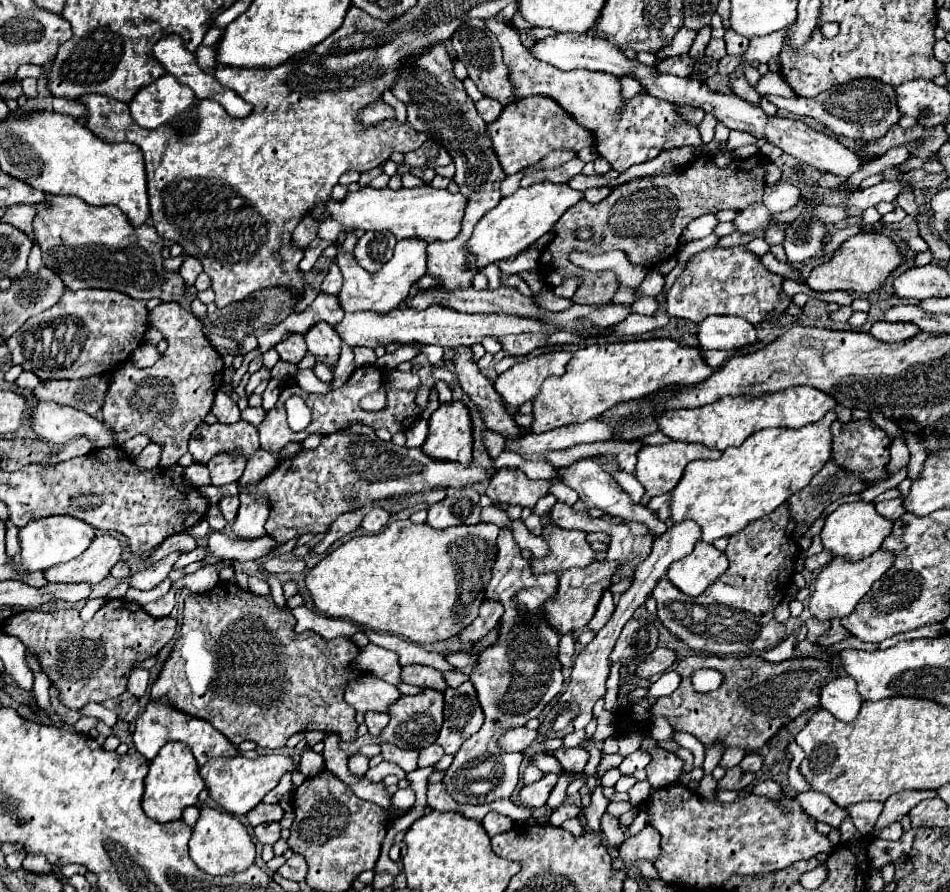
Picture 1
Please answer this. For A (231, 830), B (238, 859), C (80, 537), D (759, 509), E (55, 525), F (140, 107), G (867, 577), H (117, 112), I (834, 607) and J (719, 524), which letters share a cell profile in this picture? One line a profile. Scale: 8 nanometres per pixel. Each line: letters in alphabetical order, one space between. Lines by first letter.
A B
C E
D J
F
G I
H

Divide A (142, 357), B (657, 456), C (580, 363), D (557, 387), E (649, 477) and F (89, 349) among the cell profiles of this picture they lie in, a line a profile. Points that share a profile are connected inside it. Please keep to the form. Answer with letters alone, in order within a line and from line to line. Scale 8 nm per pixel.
A
B E
C D
F

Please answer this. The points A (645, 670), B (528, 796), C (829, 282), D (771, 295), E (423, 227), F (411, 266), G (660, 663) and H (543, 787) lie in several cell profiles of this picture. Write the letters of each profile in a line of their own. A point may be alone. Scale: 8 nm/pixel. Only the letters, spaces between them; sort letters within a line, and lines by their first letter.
A G
B H
C
D
E
F

